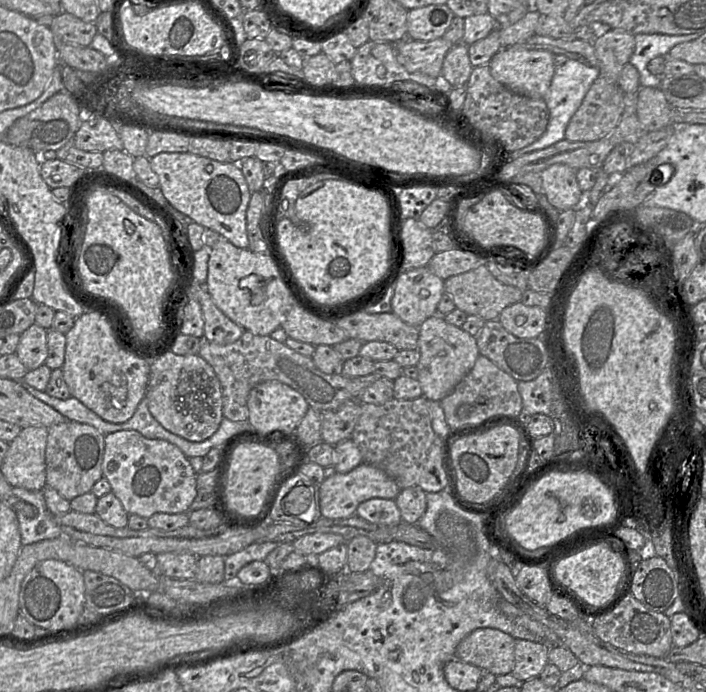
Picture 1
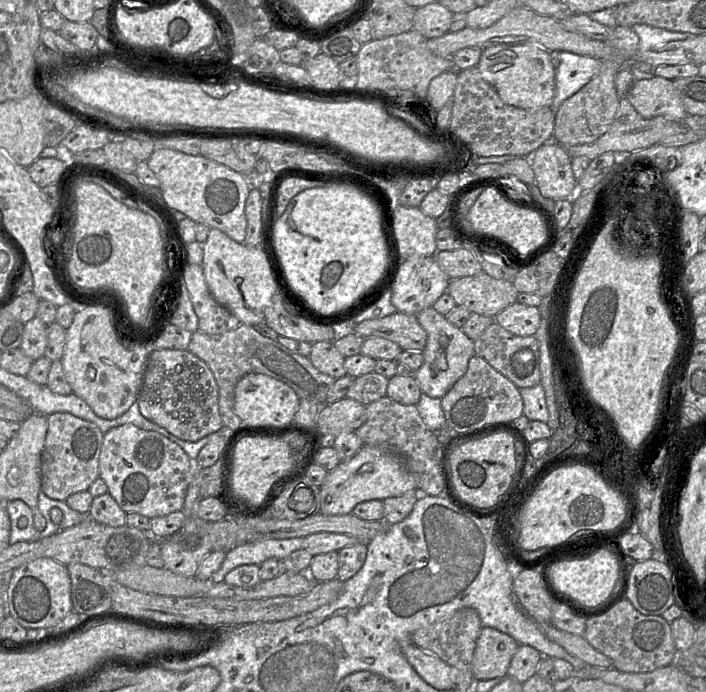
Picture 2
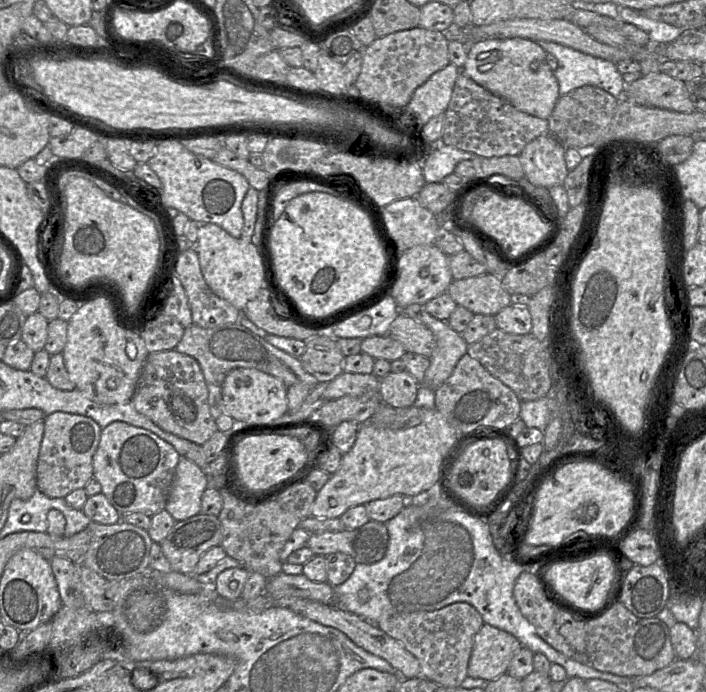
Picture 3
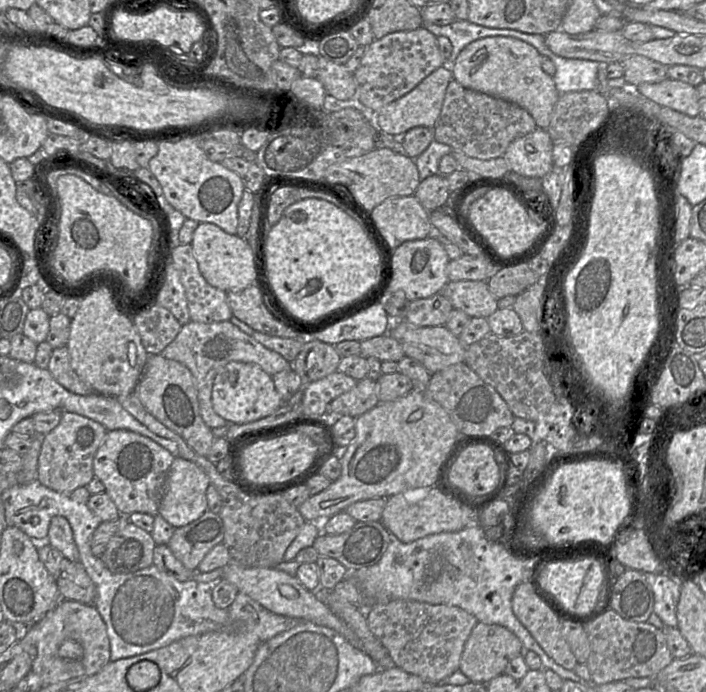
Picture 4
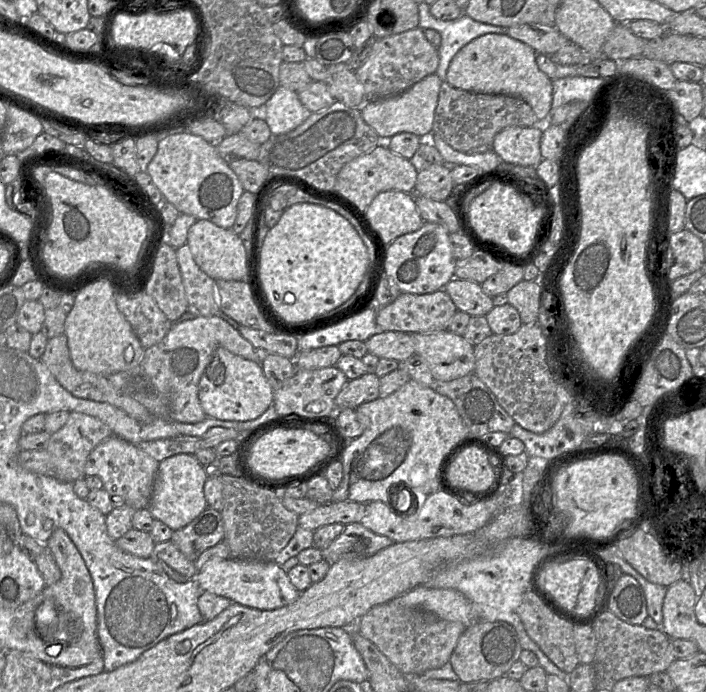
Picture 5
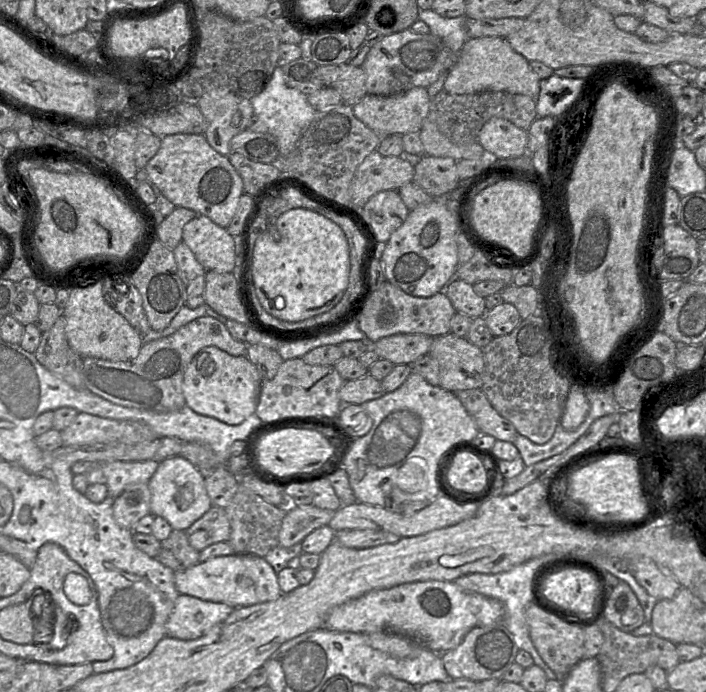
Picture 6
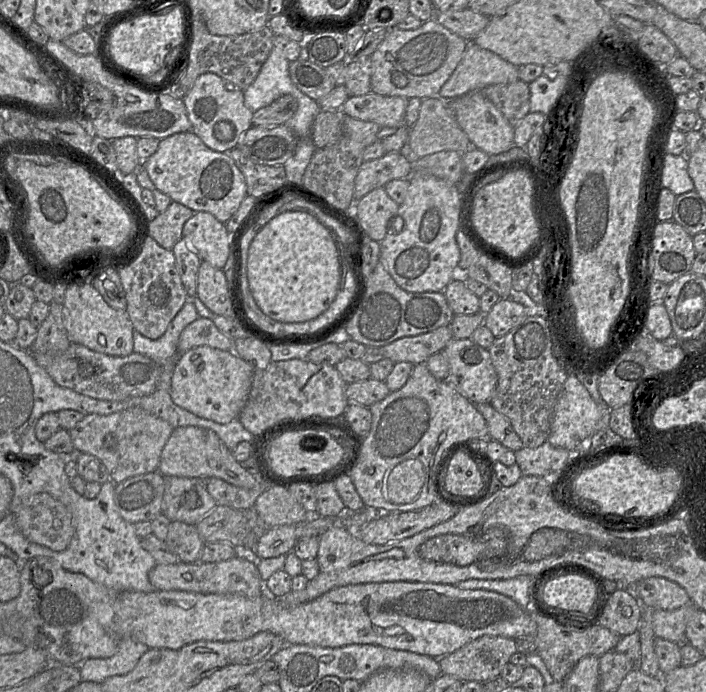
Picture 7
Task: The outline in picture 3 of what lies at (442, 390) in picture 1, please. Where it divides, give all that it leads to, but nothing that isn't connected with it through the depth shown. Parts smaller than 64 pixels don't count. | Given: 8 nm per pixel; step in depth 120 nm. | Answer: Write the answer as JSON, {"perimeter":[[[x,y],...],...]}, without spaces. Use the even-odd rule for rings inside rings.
{"perimeter":[[[411,304],[400,309],[400,312],[428,327],[434,335],[435,349],[420,385],[436,390],[451,376],[458,361],[467,353],[468,344],[447,321],[432,316],[425,304]]]}

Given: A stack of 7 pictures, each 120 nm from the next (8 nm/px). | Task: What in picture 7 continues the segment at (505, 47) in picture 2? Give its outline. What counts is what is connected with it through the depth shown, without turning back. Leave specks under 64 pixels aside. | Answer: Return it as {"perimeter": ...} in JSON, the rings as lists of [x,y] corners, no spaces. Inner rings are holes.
{"perimeter":[[[470,43],[438,96],[444,101],[450,101],[490,85],[512,83],[517,80],[517,66],[475,43]]]}

